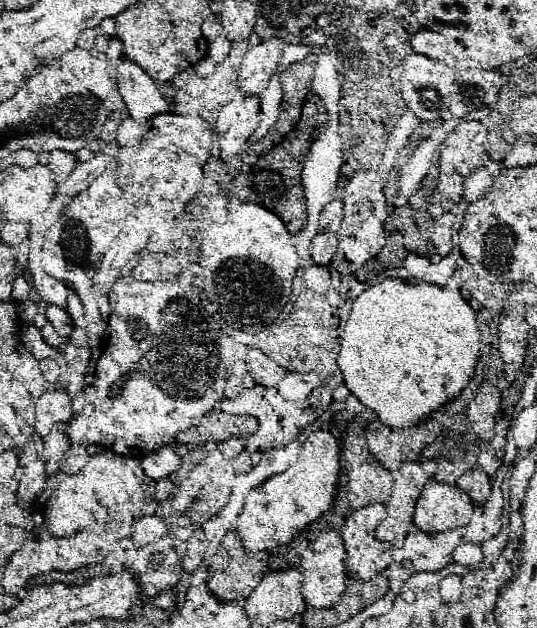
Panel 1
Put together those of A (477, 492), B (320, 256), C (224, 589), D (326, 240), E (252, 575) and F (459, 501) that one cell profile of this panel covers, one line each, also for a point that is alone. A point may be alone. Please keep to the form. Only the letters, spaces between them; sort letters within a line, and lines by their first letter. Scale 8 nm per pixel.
A
B D
C E
F

